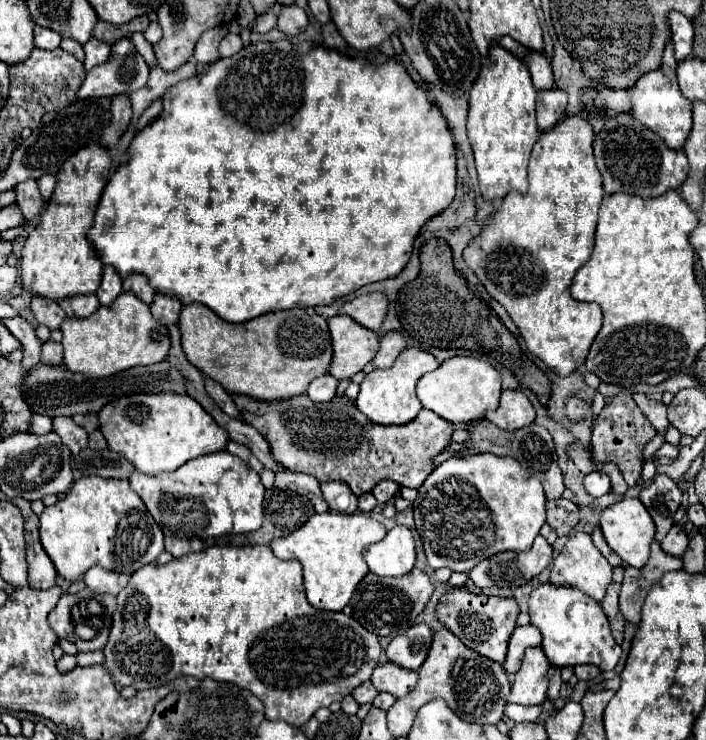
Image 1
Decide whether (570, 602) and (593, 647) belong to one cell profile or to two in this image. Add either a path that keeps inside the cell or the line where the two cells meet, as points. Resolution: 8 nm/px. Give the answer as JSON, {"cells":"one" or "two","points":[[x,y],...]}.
{"cells":"one","points":[[559,620]]}

